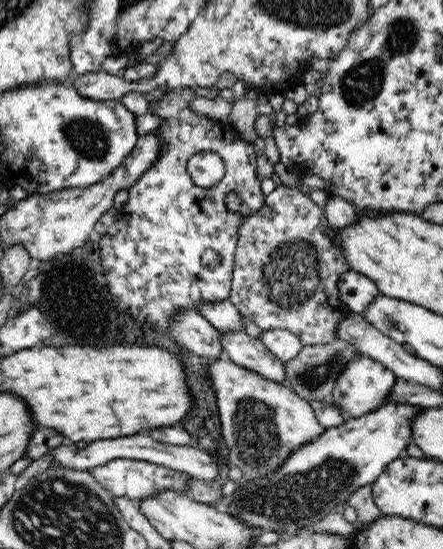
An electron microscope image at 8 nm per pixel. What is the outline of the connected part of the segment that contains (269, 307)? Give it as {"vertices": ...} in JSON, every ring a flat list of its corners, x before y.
{"vertices":[[276,185,276,189,266,195,264,207,246,215,240,223,229,300,244,318,250,319,262,331,290,331,304,346,332,343,337,338,338,323,349,313,349,308,340,299,336,282,340,274,352,271,335,238,336,232,328,224,325,211,311,197,294,187]]}

